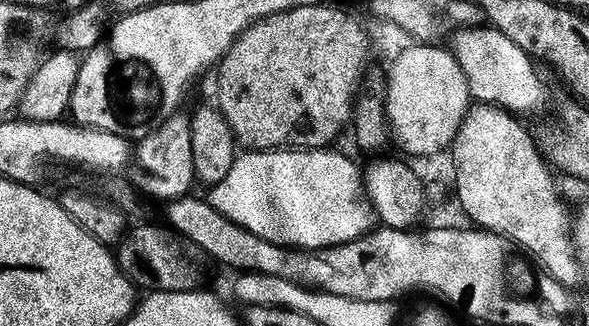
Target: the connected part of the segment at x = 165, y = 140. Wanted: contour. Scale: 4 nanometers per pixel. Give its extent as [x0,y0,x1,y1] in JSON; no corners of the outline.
[130,111,196,203]

